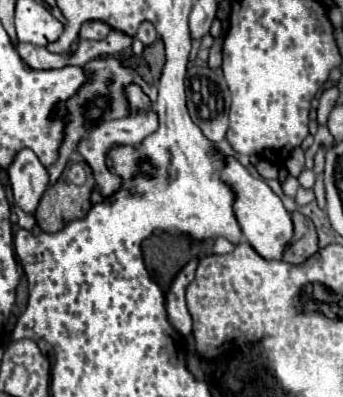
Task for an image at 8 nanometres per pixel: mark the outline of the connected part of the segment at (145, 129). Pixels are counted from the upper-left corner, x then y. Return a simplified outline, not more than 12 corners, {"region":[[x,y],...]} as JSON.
{"region":[[155,112],[95,126],[77,152],[95,174],[103,196],[121,178],[105,166],[113,146],[139,144],[159,128]]}

